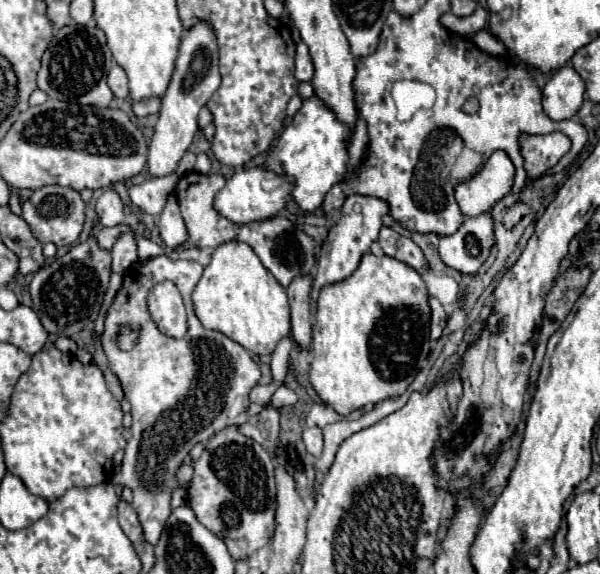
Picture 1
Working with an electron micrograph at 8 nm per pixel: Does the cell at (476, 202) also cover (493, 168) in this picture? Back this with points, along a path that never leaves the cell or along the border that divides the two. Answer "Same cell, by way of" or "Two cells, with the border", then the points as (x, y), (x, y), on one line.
Same cell, by way of (494, 190)

